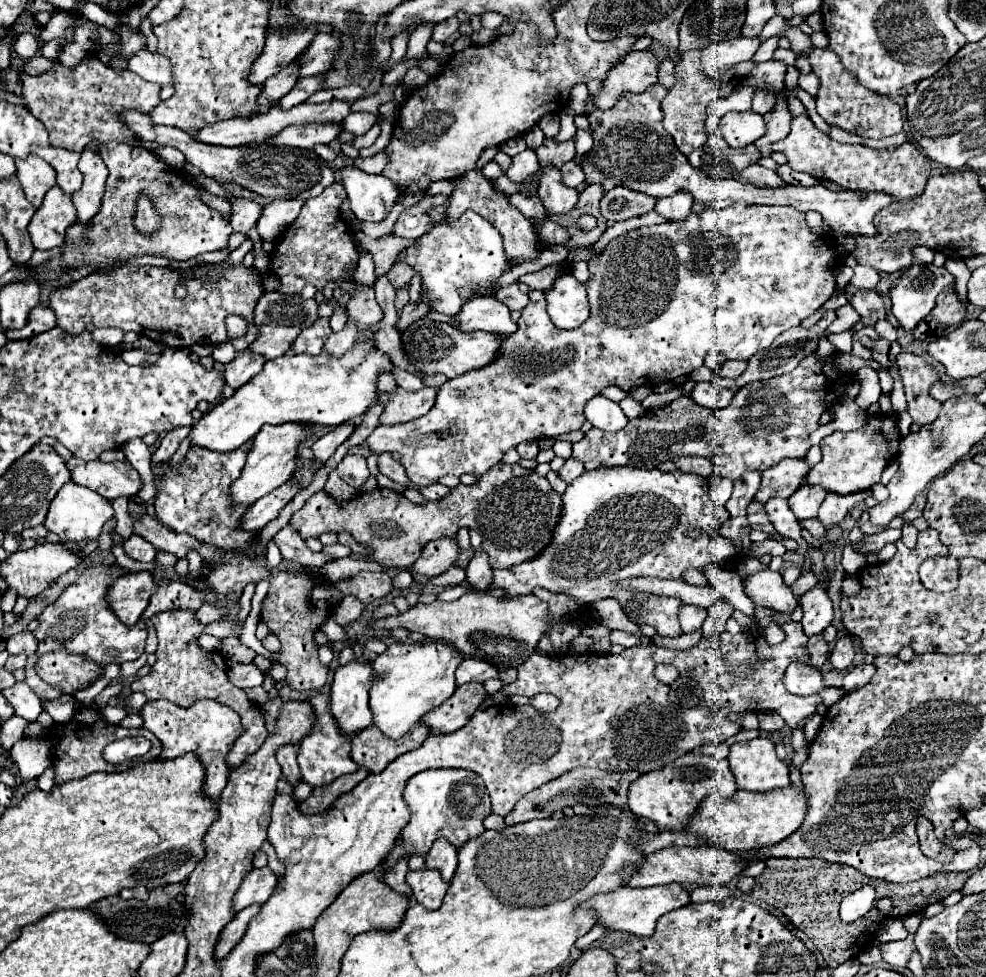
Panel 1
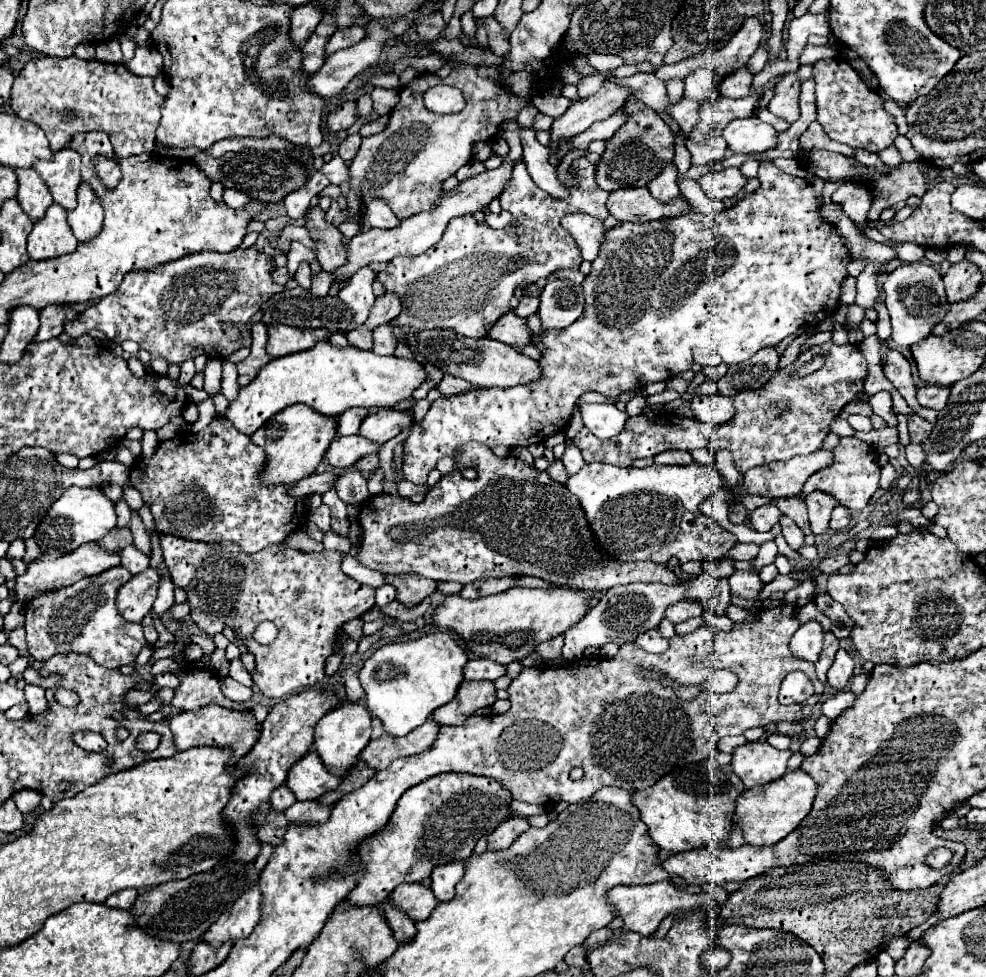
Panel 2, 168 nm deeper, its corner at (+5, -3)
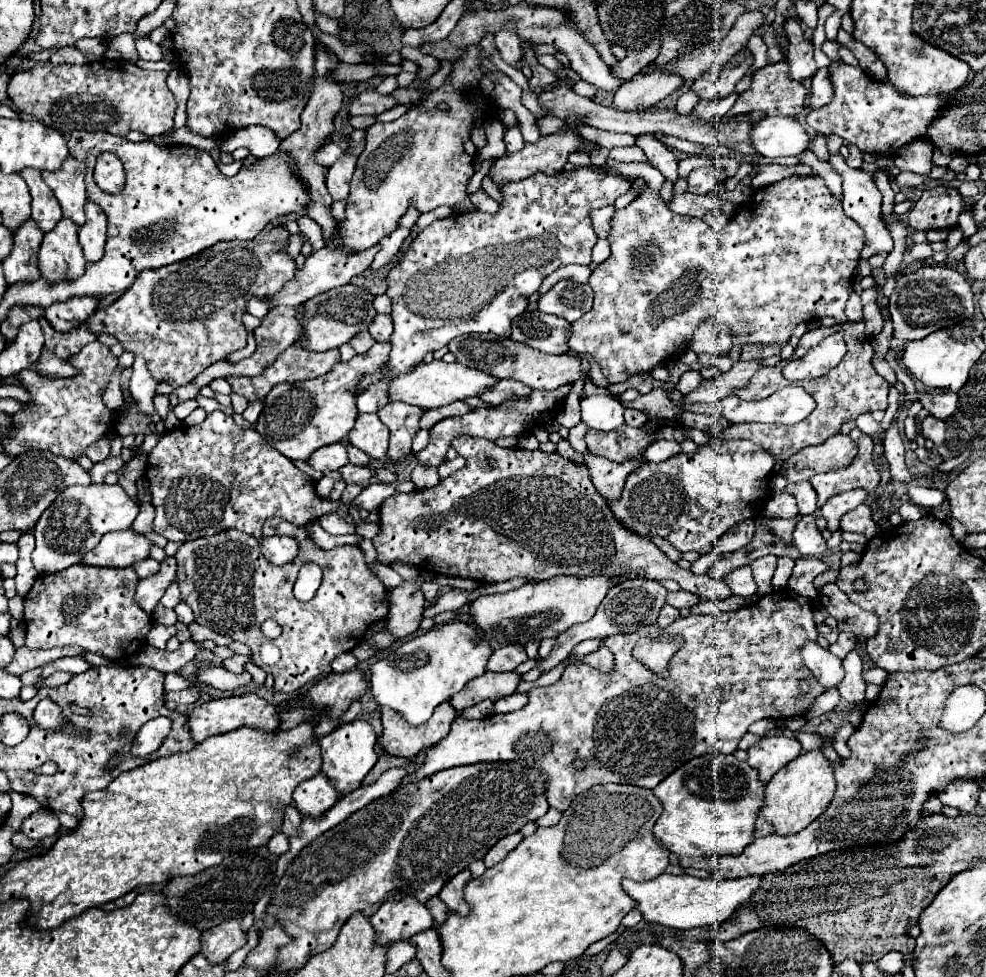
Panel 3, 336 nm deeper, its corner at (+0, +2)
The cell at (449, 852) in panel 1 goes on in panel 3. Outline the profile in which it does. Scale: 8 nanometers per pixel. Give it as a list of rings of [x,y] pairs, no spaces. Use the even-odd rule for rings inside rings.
[[[465,869],[465,871],[461,871],[461,875],[455,875],[455,877],[441,889],[439,899],[447,905],[449,911],[453,911],[453,913],[457,913],[457,915],[469,915],[471,907],[469,907],[469,903],[465,903],[465,899],[463,899],[463,889],[465,889],[465,885],[467,885],[469,881],[471,881],[471,873],[469,873],[469,869]]]

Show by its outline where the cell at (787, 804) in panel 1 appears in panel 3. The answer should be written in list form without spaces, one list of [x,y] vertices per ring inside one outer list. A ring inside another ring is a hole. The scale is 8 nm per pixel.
[[[819,749],[801,753],[789,765],[785,765],[765,789],[765,807],[761,809],[759,817],[773,821],[777,835],[791,835],[805,829],[811,821],[815,821],[833,801],[835,795],[835,777],[833,767],[825,759]]]

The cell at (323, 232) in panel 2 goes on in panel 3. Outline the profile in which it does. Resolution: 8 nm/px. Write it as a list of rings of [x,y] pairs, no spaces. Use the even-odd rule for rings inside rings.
[[[317,43],[315,45],[315,73],[313,73],[313,89],[311,89],[311,95],[309,95],[309,101],[307,101],[307,107],[303,109],[303,115],[301,115],[301,127],[299,131],[295,131],[293,135],[289,135],[289,139],[281,141],[281,151],[285,153],[293,153],[293,159],[297,161],[297,175],[303,179],[305,187],[309,189],[309,195],[311,195],[311,203],[307,207],[307,215],[311,219],[315,219],[321,229],[323,229],[323,237],[329,245],[337,245],[339,239],[337,239],[337,221],[331,217],[331,195],[327,193],[327,187],[325,187],[325,169],[323,167],[317,167],[317,163],[313,161],[313,153],[315,149],[319,149],[323,145],[323,141],[327,141],[327,137],[333,133],[333,119],[337,115],[337,111],[341,109],[341,101],[343,101],[343,93],[341,93],[341,87],[337,81],[329,79],[329,73],[335,71],[337,67],[337,57],[333,51],[329,51],[323,43]]]

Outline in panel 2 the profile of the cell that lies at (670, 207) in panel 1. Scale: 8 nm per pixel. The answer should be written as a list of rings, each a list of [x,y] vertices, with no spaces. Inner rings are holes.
[[[670,164],[668,168],[664,168],[664,172],[660,172],[658,180],[654,180],[652,186],[648,186],[650,194],[662,204],[674,202],[680,196],[680,190],[678,190],[678,184],[676,184],[676,176],[678,176],[678,170],[676,170],[674,164]]]

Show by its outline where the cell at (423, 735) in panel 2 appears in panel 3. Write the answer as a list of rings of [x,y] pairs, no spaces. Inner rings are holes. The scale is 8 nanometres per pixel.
[[[441,703],[441,707],[437,707],[433,717],[417,727],[405,723],[405,717],[389,707],[383,707],[381,711],[383,711],[381,747],[389,755],[407,757],[407,759],[413,759],[425,747],[437,745],[443,737],[447,737],[449,727],[457,717],[457,711],[451,703]]]

